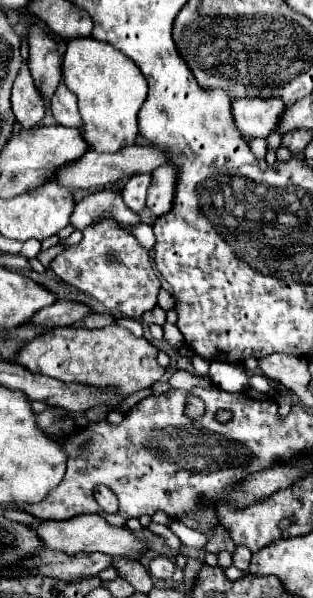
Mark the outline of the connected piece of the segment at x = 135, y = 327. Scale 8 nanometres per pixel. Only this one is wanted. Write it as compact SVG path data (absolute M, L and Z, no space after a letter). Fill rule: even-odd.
M122 316L122 318L116 320L116 324L128 328L134 336L142 336L142 334L144 334L144 328L142 328L142 324L140 324L138 320L130 320L130 318L124 318L124 316Z

